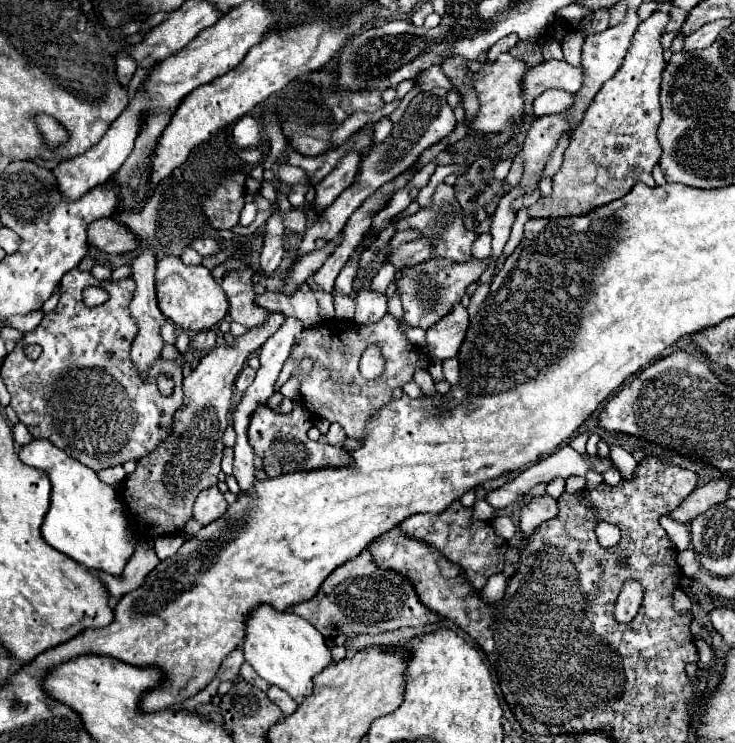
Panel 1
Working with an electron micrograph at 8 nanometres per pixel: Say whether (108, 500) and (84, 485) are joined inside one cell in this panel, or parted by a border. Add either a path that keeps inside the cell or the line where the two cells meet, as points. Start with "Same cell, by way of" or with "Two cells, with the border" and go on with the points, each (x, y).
Same cell, by way of (96, 493)

